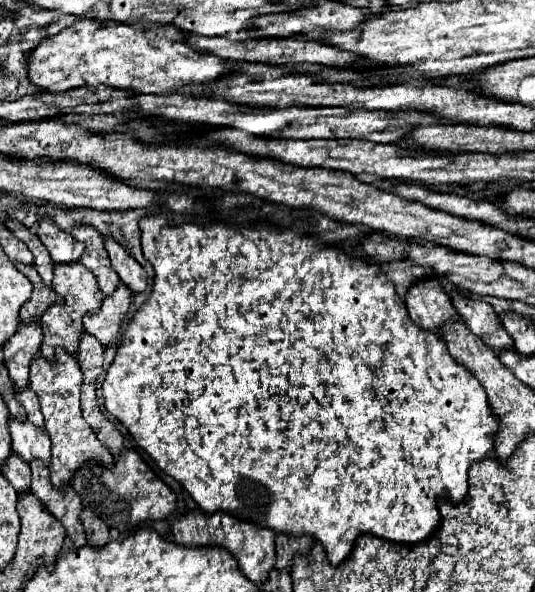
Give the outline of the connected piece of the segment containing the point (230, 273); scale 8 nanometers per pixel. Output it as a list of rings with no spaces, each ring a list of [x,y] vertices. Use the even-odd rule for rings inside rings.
[[[153,216],[153,218],[143,218],[139,222],[141,228],[141,246],[143,246],[143,254],[145,258],[153,264],[155,270],[155,284],[151,290],[151,296],[145,300],[145,304],[135,312],[133,320],[129,322],[129,326],[123,332],[123,340],[117,348],[115,360],[107,370],[107,376],[103,380],[103,398],[105,398],[105,408],[109,414],[113,414],[135,438],[135,442],[155,460],[155,464],[169,474],[171,478],[175,478],[177,482],[181,482],[187,492],[193,496],[193,500],[205,510],[205,512],[215,512],[215,510],[227,510],[233,516],[239,516],[243,520],[249,520],[251,524],[259,524],[259,526],[269,526],[271,530],[277,532],[285,532],[285,534],[313,534],[317,540],[321,540],[323,548],[327,550],[327,558],[331,564],[339,564],[341,560],[345,560],[351,550],[353,550],[353,542],[361,536],[361,534],[375,534],[381,538],[387,538],[391,542],[399,542],[399,544],[415,544],[425,540],[427,536],[431,536],[439,522],[439,508],[437,508],[437,500],[441,496],[445,496],[447,500],[453,498],[455,504],[459,504],[465,496],[467,496],[467,470],[473,462],[483,460],[485,456],[489,456],[493,452],[493,440],[499,428],[499,420],[497,416],[491,412],[489,402],[487,402],[487,394],[483,390],[483,386],[479,384],[479,380],[461,364],[455,362],[455,358],[449,354],[445,342],[441,336],[419,328],[411,318],[409,312],[405,308],[405,302],[397,296],[393,282],[387,280],[387,276],[379,270],[377,264],[369,264],[363,258],[355,258],[345,254],[337,244],[327,244],[327,242],[317,242],[311,238],[311,232],[307,230],[307,224],[297,222],[293,228],[289,230],[279,230],[277,226],[271,226],[269,222],[255,222],[255,224],[223,224],[223,222],[215,222],[215,226],[199,226],[199,224],[185,224],[185,226],[167,226],[167,222],[161,222],[161,218]]]

